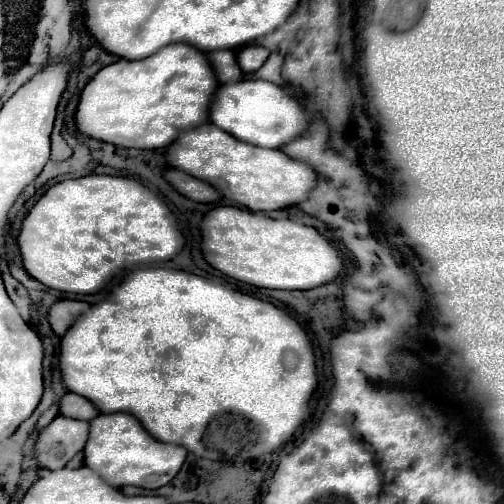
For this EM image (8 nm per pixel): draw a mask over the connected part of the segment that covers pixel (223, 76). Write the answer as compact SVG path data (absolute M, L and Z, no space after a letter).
M233 50L211 52L209 60L215 66L215 74L217 74L217 80L221 84L231 84L233 80L243 80L243 72L237 64L237 58L235 58Z

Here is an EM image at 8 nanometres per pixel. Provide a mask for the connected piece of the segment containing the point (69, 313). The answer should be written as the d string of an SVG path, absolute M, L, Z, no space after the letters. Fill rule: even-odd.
M59 300L49 310L49 322L57 336L65 336L65 332L73 326L73 320L81 316L81 312L87 312L89 304L79 300Z

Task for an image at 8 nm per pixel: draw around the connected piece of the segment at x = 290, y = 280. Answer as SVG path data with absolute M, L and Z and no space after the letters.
M217 206L201 222L203 256L225 276L259 288L311 290L335 280L343 268L343 256L311 226L291 220L275 220L237 206Z

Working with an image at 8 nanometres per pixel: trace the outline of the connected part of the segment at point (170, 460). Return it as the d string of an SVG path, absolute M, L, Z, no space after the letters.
M125 412L99 414L97 418L93 418L83 454L85 466L99 472L107 484L117 488L133 484L147 490L157 490L171 482L187 458L185 448L155 440L153 436L149 436L149 432L145 432L145 428L141 428L135 416L129 416Z

